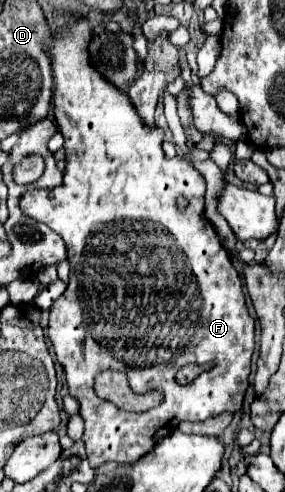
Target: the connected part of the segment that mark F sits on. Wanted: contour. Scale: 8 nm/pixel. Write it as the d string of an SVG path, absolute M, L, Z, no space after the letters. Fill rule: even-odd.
M78 20L78 22L64 24L64 26L58 26L58 28L50 30L50 42L48 42L48 50L46 52L48 52L48 56L52 60L52 76L54 76L54 96L52 96L54 98L54 122L60 128L60 134L64 136L64 152L66 152L64 184L57 186L56 190L33 190L27 192L20 198L20 208L30 218L46 224L58 236L62 236L62 240L66 244L68 262L70 262L70 280L68 280L68 288L66 288L64 296L60 296L50 308L48 338L54 344L56 360L64 368L68 392L80 404L78 414L82 416L82 420L86 424L82 442L86 444L88 460L90 460L92 468L96 470L104 462L134 462L134 460L140 460L142 456L146 456L158 444L158 440L162 440L166 434L176 430L182 420L206 420L206 418L212 418L216 414L238 412L242 408L242 400L244 400L244 394L246 394L246 388L248 388L250 358L252 358L252 350L254 350L254 320L250 318L250 312L246 308L246 298L244 298L244 290L242 290L242 278L240 278L238 270L234 268L234 264L230 262L228 250L222 246L212 222L208 222L204 218L206 182L204 182L202 174L196 172L194 168L190 168L190 164L186 160L182 160L182 158L174 158L172 160L172 158L164 156L164 150L162 150L164 130L158 128L158 126L146 126L144 122L140 122L142 118L138 116L136 108L132 106L130 96L124 90L112 86L112 82L108 82L90 64L90 52L88 52L90 40L92 40L92 28L90 28L88 20ZM178 196L184 196L190 202L184 212L178 212L178 208L176 208L176 198ZM184 364L198 364L198 366L210 364L212 368L208 372L202 372L198 376L198 380L194 380L192 384L180 386L180 384L174 382L174 374ZM102 370L120 370L120 372L124 372L126 378L128 378L128 386L132 388L134 394L146 394L150 390L160 390L164 394L164 402L158 408L152 408L148 412L138 412L138 414L124 412L116 404L106 402L106 400L96 396L92 386L94 386L96 374L102 372Z

